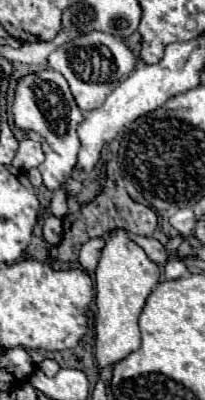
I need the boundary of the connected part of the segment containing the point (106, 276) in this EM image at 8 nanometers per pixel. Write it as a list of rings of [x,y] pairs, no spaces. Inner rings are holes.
[[[115,228],[107,234],[105,248],[95,270],[95,304],[97,304],[95,356],[99,360],[99,366],[115,364],[139,348],[141,332],[137,320],[143,310],[143,304],[147,302],[147,296],[153,292],[159,280],[161,268],[147,258],[145,250],[137,242],[133,242],[131,234],[125,228]]]

